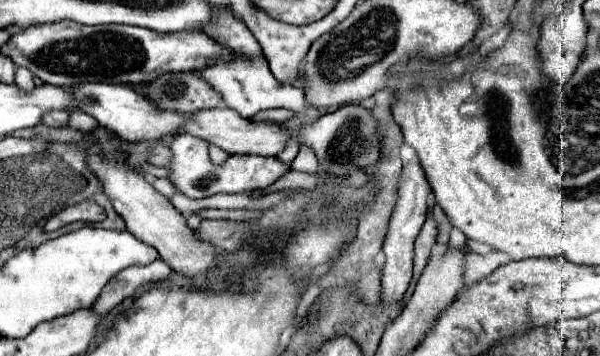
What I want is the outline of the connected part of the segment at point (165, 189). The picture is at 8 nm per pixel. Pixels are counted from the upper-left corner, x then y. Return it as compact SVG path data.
M151 179L151 185L153 185L161 195L165 195L165 197L171 197L171 195L175 193L175 187L173 187L173 183L171 183L169 179Z

